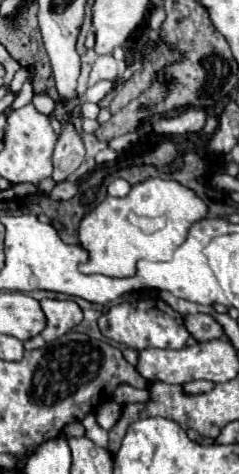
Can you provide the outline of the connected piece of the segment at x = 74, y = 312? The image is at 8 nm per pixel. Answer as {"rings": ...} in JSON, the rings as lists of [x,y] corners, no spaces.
{"rings":[[[43,299],[41,307],[47,317],[47,327],[41,335],[25,341],[25,349],[29,349],[29,351],[39,349],[53,339],[59,339],[61,335],[65,335],[67,331],[71,331],[75,325],[79,325],[83,321],[81,307],[71,299],[65,299],[65,301]]]}

